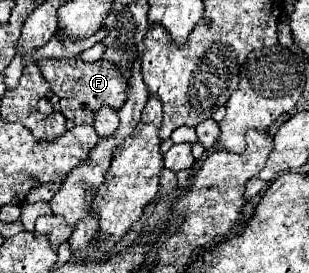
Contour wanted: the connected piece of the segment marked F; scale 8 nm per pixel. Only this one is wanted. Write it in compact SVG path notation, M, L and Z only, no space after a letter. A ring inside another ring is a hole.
M61 59L61 61L43 61L39 63L43 77L49 81L51 91L59 97L61 101L61 113L71 119L75 125L81 123L93 123L93 113L103 107L109 105L113 109L119 109L125 99L127 99L127 83L121 77L121 73L117 71L115 65L111 63L81 63L77 59Z

